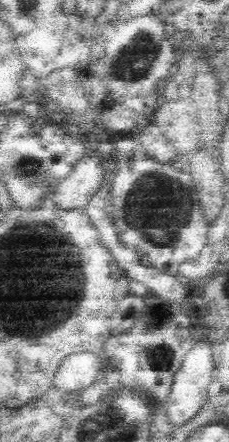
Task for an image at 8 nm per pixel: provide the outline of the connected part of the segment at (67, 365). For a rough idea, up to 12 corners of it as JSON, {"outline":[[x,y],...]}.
{"outline":[[75,352],[61,362],[53,387],[81,392],[105,371],[105,356]]}

